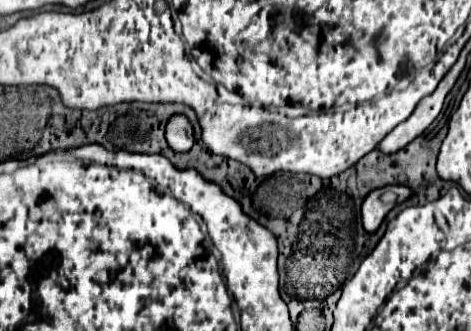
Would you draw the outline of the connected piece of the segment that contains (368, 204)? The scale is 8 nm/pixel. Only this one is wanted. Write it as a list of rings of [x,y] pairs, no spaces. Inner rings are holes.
[[[385,186],[375,192],[371,192],[361,208],[361,218],[363,218],[363,228],[367,232],[375,232],[383,218],[401,202],[413,196],[413,190],[407,186]]]

